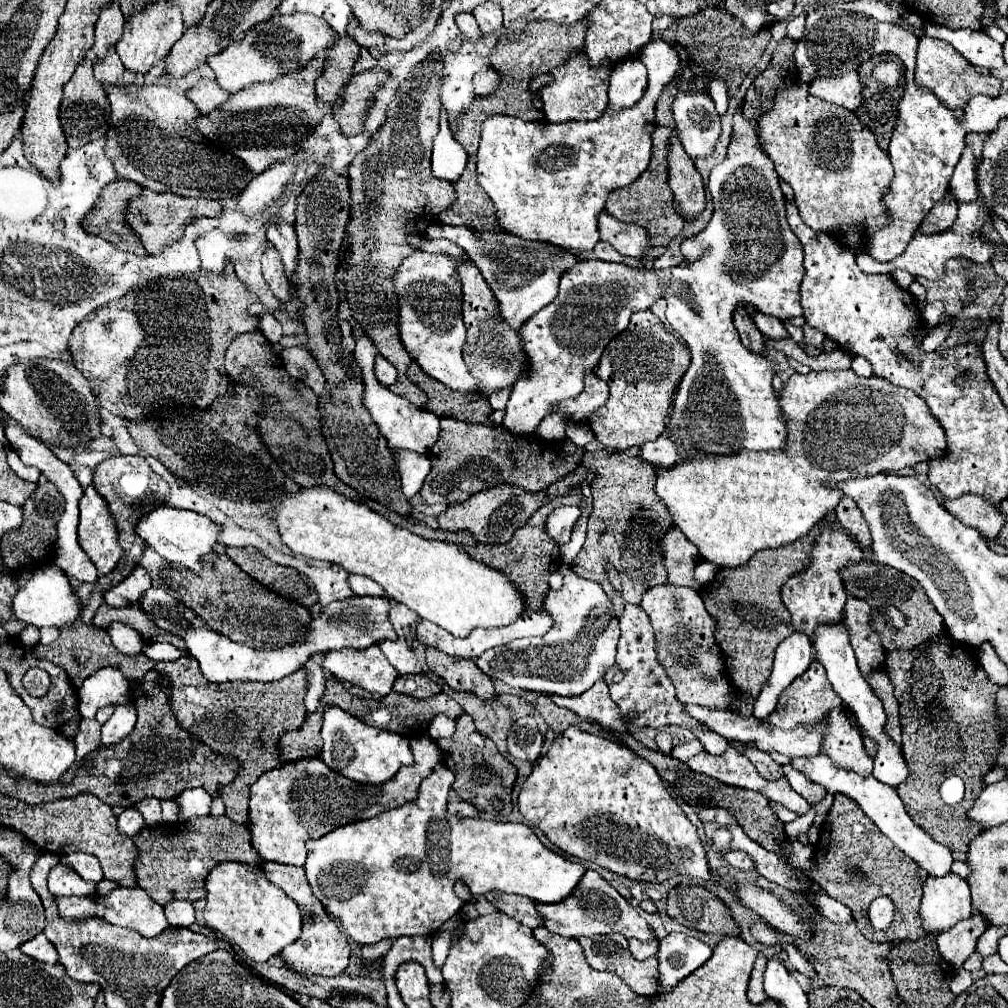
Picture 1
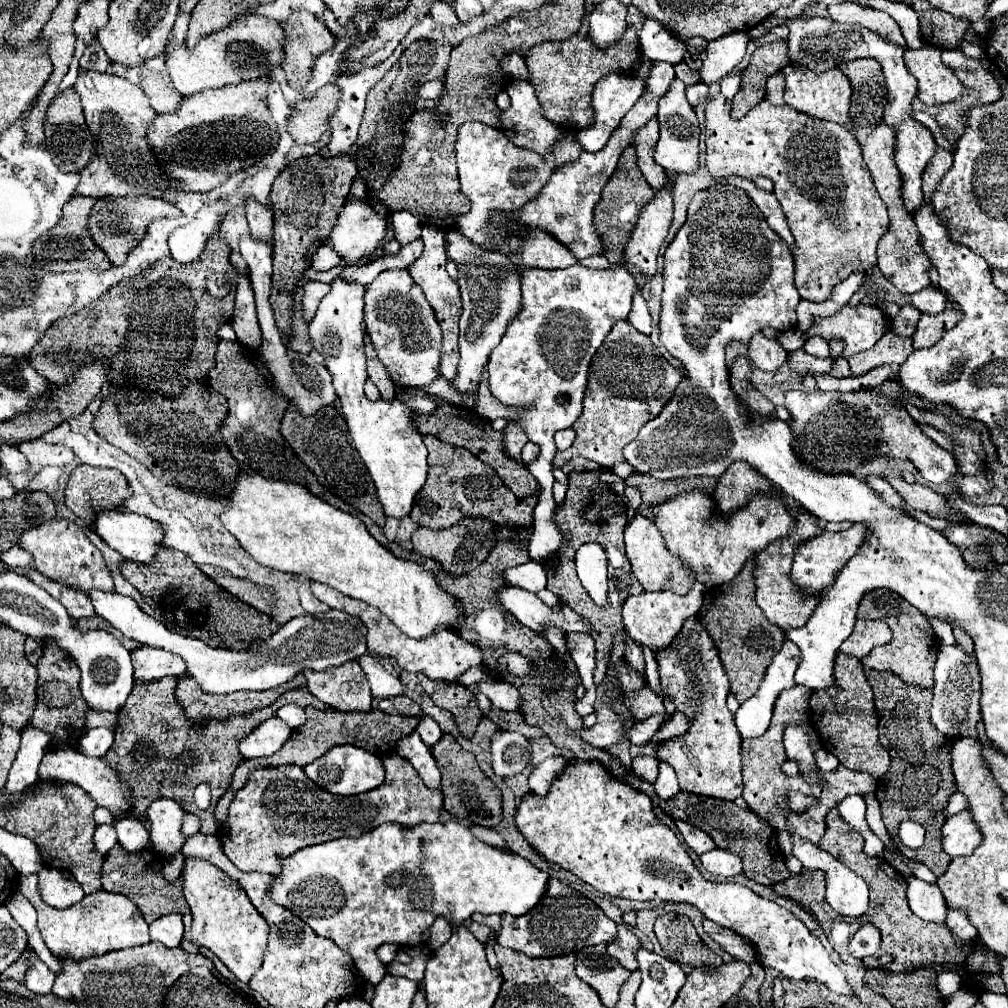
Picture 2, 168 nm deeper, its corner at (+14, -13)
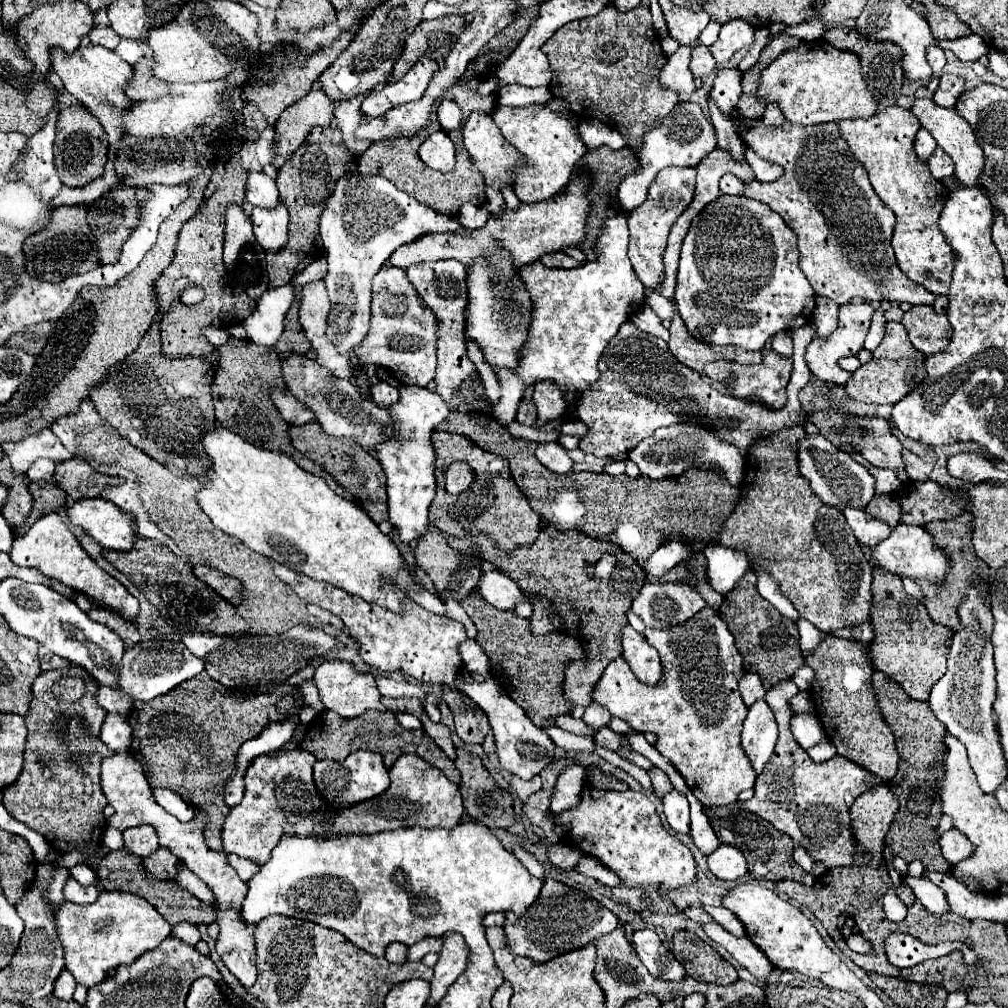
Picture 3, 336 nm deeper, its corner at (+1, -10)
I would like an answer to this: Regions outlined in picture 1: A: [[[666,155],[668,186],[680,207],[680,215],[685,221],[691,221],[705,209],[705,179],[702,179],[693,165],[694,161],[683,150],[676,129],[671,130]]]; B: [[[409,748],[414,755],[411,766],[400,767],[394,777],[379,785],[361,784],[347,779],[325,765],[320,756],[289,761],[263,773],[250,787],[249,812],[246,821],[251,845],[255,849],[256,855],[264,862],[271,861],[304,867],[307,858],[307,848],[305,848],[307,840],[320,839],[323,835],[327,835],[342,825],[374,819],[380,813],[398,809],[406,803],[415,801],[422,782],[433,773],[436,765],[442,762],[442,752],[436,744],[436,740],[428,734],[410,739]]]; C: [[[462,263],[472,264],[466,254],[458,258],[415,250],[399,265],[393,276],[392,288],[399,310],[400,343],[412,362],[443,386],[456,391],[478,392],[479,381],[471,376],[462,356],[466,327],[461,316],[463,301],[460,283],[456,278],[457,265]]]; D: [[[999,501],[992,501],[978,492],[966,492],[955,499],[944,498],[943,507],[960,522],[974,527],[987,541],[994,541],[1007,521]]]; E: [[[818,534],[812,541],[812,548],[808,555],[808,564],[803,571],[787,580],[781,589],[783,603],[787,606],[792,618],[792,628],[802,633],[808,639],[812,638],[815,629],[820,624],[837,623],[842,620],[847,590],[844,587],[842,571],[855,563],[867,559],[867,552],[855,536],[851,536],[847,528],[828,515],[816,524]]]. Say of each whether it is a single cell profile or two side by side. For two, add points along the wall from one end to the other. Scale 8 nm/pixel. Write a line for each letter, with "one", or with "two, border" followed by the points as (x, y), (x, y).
A: one
B: one
C: one
D: one
E: one

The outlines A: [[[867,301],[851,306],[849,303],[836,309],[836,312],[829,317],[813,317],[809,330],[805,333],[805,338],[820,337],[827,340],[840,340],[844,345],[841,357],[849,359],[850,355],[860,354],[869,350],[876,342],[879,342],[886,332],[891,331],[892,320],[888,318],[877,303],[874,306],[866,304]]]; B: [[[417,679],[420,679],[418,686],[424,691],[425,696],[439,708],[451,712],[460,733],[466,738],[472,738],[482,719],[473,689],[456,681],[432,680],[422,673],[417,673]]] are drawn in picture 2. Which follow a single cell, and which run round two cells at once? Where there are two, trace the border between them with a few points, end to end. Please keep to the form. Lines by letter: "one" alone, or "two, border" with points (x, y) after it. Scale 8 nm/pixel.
A: one
B: one

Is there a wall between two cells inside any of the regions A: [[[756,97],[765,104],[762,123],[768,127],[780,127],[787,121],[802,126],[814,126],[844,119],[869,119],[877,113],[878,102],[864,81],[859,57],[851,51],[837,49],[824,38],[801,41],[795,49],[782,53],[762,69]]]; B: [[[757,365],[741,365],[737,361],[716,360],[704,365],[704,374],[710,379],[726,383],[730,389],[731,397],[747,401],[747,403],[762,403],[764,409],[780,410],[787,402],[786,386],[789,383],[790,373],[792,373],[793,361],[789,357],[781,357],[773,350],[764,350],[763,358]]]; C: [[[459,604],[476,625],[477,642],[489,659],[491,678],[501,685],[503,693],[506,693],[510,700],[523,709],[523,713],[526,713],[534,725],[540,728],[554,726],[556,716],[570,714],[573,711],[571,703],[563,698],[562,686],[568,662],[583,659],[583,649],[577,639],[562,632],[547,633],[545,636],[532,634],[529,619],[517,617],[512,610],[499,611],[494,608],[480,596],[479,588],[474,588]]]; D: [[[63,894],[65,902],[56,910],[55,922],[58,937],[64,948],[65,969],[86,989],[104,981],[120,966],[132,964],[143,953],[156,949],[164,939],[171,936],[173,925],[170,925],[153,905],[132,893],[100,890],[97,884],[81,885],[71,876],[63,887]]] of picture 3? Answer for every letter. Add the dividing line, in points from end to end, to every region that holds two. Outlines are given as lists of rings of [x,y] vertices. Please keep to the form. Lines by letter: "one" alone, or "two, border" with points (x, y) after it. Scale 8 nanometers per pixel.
A: two, border (765, 106), (772, 103), (787, 120)
B: one
C: one
D: two, border (101, 890), (97, 898), (91, 903), (65, 902)

